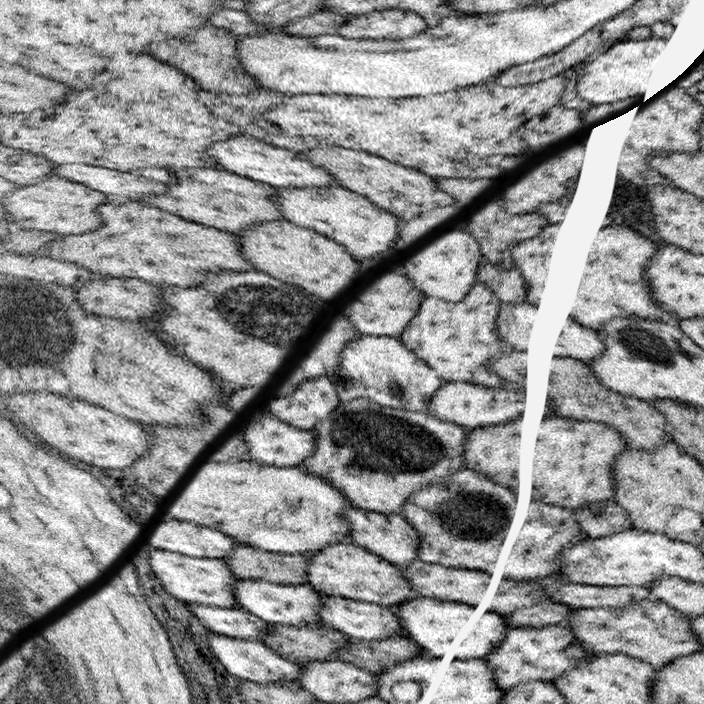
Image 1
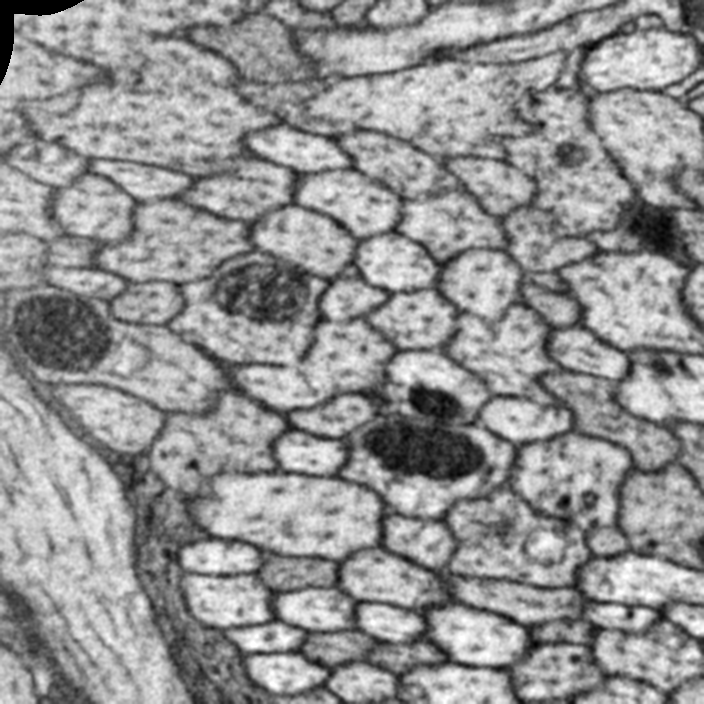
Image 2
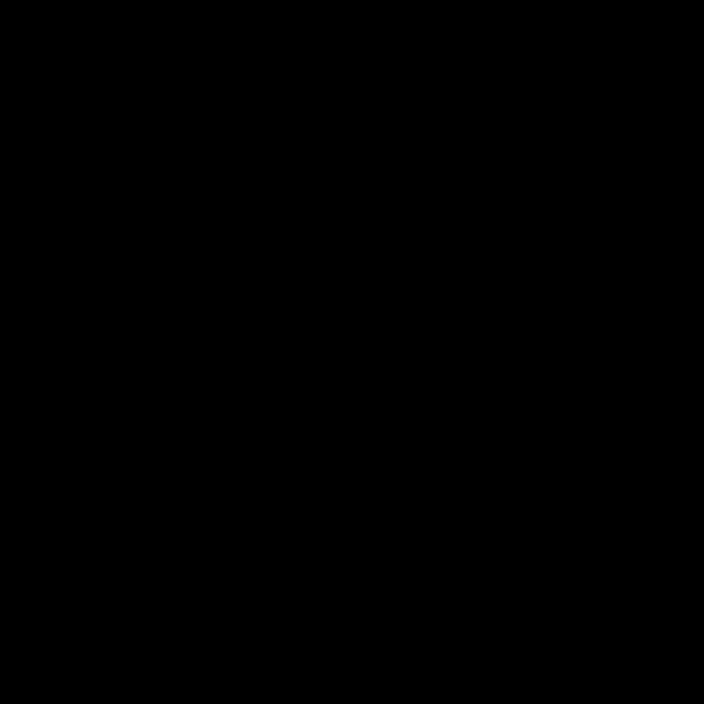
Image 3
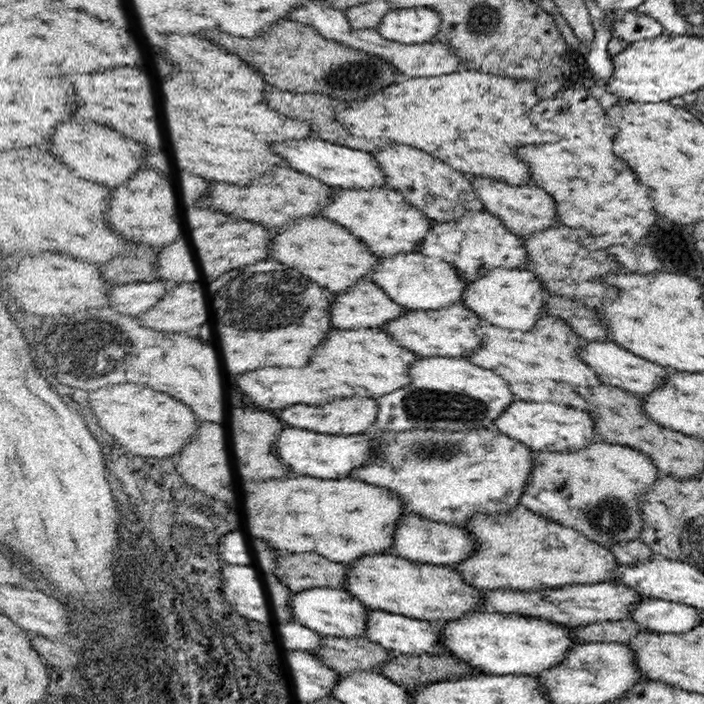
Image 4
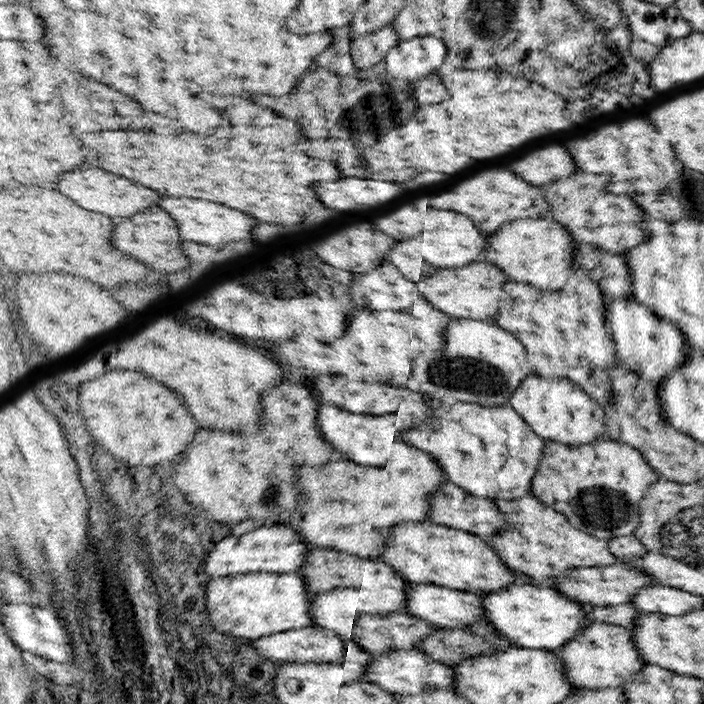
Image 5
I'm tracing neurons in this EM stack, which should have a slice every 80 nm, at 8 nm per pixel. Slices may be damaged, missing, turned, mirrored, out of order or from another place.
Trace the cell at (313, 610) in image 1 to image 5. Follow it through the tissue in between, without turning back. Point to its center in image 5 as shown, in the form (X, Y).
(373, 588)

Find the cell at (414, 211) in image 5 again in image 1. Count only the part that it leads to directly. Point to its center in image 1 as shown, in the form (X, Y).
(352, 219)

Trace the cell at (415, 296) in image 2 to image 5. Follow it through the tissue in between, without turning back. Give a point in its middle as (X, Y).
(477, 292)

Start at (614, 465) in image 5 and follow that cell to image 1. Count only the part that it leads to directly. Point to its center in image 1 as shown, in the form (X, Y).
(563, 461)

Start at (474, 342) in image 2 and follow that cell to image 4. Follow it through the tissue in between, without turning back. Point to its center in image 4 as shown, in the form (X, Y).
(542, 365)

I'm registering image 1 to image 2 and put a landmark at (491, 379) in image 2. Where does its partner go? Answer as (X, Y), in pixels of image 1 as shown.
(455, 366)

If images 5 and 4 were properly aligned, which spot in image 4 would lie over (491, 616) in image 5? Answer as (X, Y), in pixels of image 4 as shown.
(475, 645)

